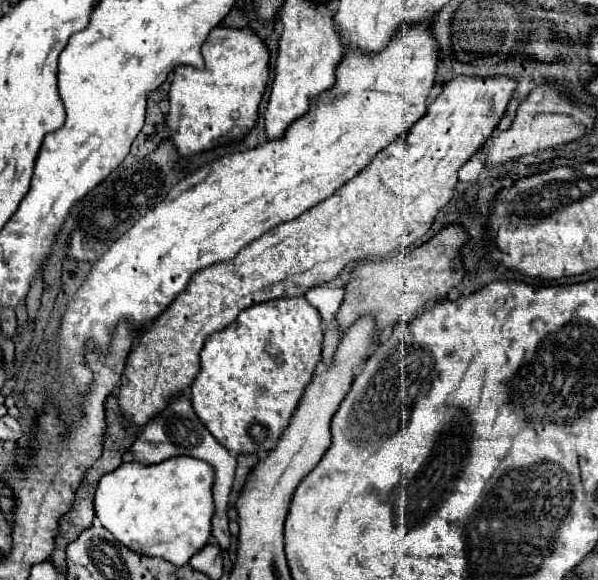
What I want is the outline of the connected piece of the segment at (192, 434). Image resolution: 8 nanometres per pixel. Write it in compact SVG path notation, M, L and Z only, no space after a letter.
M182 394L176 400L170 402L170 406L158 414L144 430L138 434L136 442L132 448L124 454L124 462L146 462L146 464L158 464L162 460L168 460L172 456L194 456L202 458L208 464L214 466L216 470L216 484L214 484L214 502L216 502L216 514L214 514L214 526L212 526L212 536L216 538L218 546L222 550L230 548L230 532L228 532L228 516L226 516L226 504L228 504L228 494L232 488L234 480L234 470L236 470L236 456L230 454L222 444L216 442L216 438L202 426L198 416L192 410L190 400Z

